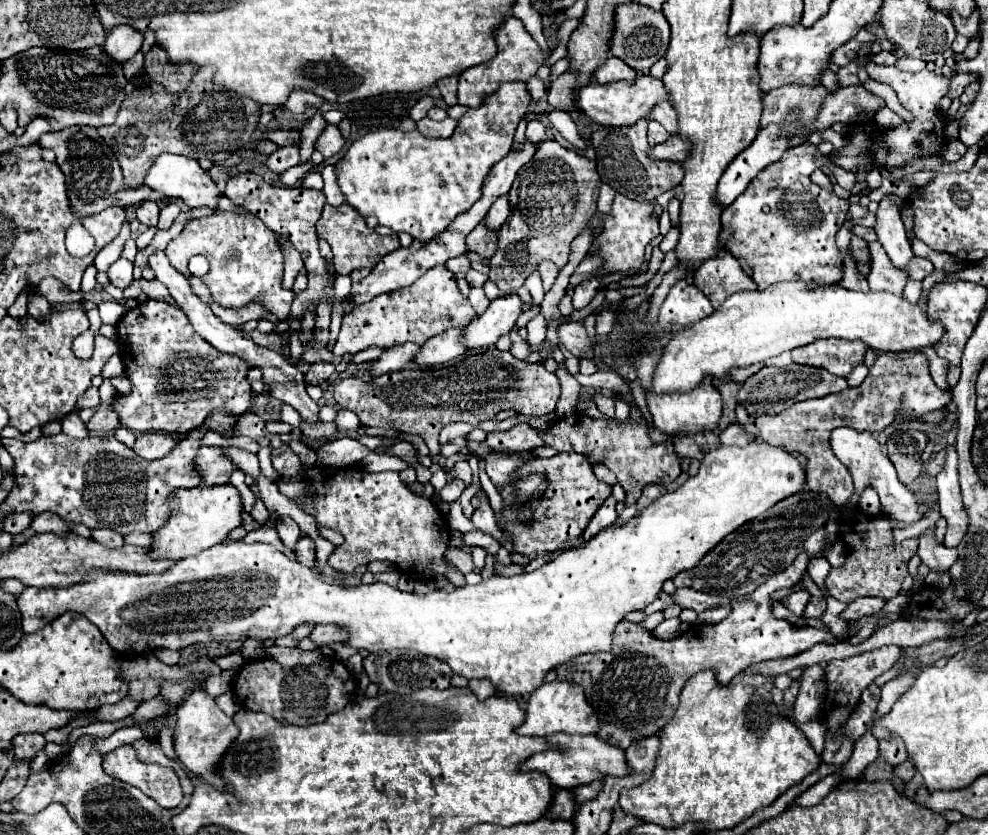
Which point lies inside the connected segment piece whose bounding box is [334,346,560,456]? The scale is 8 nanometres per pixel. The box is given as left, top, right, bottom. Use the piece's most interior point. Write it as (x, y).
(419, 402)

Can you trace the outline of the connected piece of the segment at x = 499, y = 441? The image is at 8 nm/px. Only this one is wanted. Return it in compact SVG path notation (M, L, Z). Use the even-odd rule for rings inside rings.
M516 424L506 432L488 432L484 444L492 452L528 452L534 446L542 446L540 436L528 424Z

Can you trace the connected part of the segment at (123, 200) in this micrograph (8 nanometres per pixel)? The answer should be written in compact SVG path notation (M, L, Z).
M70 126L56 132L46 132L40 136L38 144L42 148L50 148L56 152L56 164L66 176L72 210L76 210L80 218L84 218L84 214L96 214L104 210L104 206L122 206L122 208L138 206L142 200L150 198L152 190L148 190L146 186L138 186L138 188L124 186L116 152L98 136L96 128Z

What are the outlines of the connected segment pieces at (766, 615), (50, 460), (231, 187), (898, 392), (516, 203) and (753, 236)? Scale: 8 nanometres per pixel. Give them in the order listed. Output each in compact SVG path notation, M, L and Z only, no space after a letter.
M802 552L788 570L768 578L748 596L732 598L736 606L732 612L718 624L712 626L692 626L686 632L680 632L672 640L660 640L652 632L644 630L640 624L622 620L612 636L612 650L598 654L584 654L568 660L566 664L556 666L560 680L580 684L584 694L594 706L594 712L600 720L600 730L596 736L608 744L626 750L632 742L658 734L678 706L678 696L684 682L702 670L712 670L718 676L718 684L728 684L736 674L748 666L772 658L788 658L800 650L808 650L818 642L838 642L850 636L846 630L840 636L816 628L794 628L786 620L772 616L772 593L784 586L796 586L810 562L808 552Z
M202 430L192 432L178 442L168 456L156 462L144 462L144 458L136 456L114 436L86 436L78 440L56 434L48 438L42 436L34 442L6 438L4 448L16 462L16 484L4 504L14 512L52 512L88 528L110 528L120 534L158 530L164 518L168 518L168 494L178 488L196 488L200 484L196 474L188 470L188 462L192 462L192 454L200 448L202 436Z
M242 172L242 174L232 176L228 180L224 194L236 206L258 216L272 232L276 232L276 234L282 232L284 236L288 236L290 242L294 244L294 248L302 254L302 260L304 260L304 266L308 272L308 286L304 292L296 294L296 298L292 302L290 316L294 316L296 320L302 320L306 312L314 312L314 308L322 302L324 296L330 298L330 304L336 302L336 298L334 298L334 274L330 274L328 262L322 258L322 254L318 250L318 242L316 242L318 236L316 236L316 228L314 228L314 224L318 222L322 208L326 204L322 192L306 190L306 188L276 188L254 172Z
M922 352L910 356L890 356L878 354L868 376L856 388L846 388L840 394L830 394L824 398L796 402L778 414L760 414L754 418L758 436L772 444L786 448L790 452L800 452L806 456L808 466L808 488L826 492L836 506L842 506L852 494L852 476L844 464L834 456L830 448L830 434L838 426L850 426L866 432L880 432L890 426L896 414L902 416L924 416L928 412L944 408L952 400L948 390L940 390L928 372L928 360Z
M544 140L538 144L538 150L516 176L514 186L508 194L510 200L510 218L500 228L500 242L496 254L490 258L490 282L494 282L500 292L518 290L524 280L538 268L542 260L552 260L556 266L564 266L568 262L568 242L572 242L588 224L588 218L596 212L596 198L598 198L598 186L600 178L596 174L596 164L588 160L586 156L578 156L576 152L570 152L562 148L556 140Z
M810 144L788 148L778 162L768 164L722 212L722 228L732 230L724 250L750 266L758 290L792 280L816 282L818 286L836 284L840 280L842 256L834 238L844 224L848 202L810 180L810 174L822 168L826 160L828 158Z

